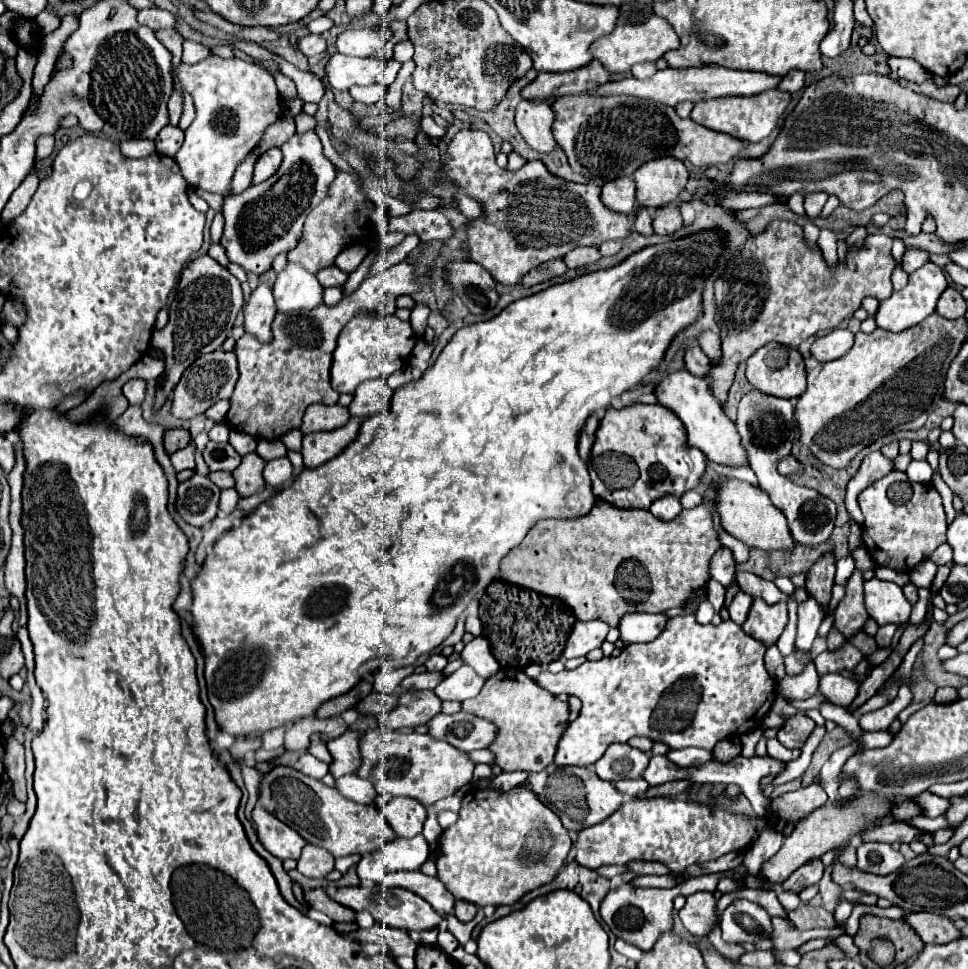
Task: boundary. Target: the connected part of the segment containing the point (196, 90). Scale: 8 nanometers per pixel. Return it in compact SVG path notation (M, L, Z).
M210 53L196 65L180 63L176 69L178 81L196 105L196 119L186 129L182 149L176 153L176 163L182 177L208 193L230 197L230 183L236 167L258 145L264 129L280 119L282 99L270 73L242 59L230 61Z

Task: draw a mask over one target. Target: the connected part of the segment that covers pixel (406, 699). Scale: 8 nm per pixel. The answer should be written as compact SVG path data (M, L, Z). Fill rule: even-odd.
M432 691L418 693L400 693L398 707L388 713L382 727L386 729L402 729L402 727L418 727L428 723L434 715L440 713L442 701Z

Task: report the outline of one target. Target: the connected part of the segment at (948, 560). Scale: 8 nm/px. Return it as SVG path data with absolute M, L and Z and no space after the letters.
M944 543L940 545L932 555L930 555L930 561L934 561L936 565L952 565L952 553L950 553L950 547Z

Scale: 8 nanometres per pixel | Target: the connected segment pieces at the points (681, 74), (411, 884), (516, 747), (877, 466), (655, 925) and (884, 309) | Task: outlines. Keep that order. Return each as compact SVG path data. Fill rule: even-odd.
M700 65L700 67L690 67L690 69L672 69L672 67L666 67L662 71L658 71L654 77L650 79L644 79L644 81L638 81L638 79L616 79L616 81L610 81L594 91L588 91L588 93L594 93L594 95L632 95L632 97L640 97L640 99L650 99L650 101L658 101L658 103L664 103L664 105L676 105L680 101L704 101L704 99L716 99L716 97L728 97L728 95L756 95L756 93L762 93L766 89L776 89L780 83L780 77L774 77L774 75L766 75L766 73L750 73L750 71L734 71L734 69L726 69L726 67L718 67L718 65Z
M398 871L388 873L384 883L416 893L418 897L426 899L440 915L450 915L454 911L454 895L436 877L428 877L420 871Z
M514 669L498 671L494 677L486 679L482 691L474 699L462 703L462 711L486 717L498 725L498 737L490 751L496 755L496 765L502 771L526 771L534 773L552 763L558 737L568 727L568 703L560 701L540 685L536 685L528 675Z
M880 451L870 453L870 455L862 461L858 473L850 479L848 491L846 491L846 511L848 511L848 515L850 515L854 521L862 521L862 513L860 513L860 509L858 509L858 503L856 503L858 493L862 493L862 489L866 489L866 487L872 485L874 481L882 479L882 477L888 475L890 471L894 471L894 459L884 457Z
M622 883L620 887L606 893L600 905L600 915L616 937L640 947L642 951L650 951L656 939L664 933L664 929L672 929L672 901L676 895L686 895L682 893L684 889L690 887L678 885L674 889L644 889L632 883Z
M934 263L922 265L918 271L910 273L908 285L906 285L904 289L893 291L888 299L880 302L878 311L876 311L876 315L874 315L876 327L886 329L886 331L892 331L892 333L900 333L902 329L910 329L910 327L918 325L918 323L924 321L930 313L934 313L936 301L938 301L938 297L942 295L942 291L944 291L946 287L948 287L948 283L946 283L946 277L944 277L942 267L938 267L938 265L934 265Z

